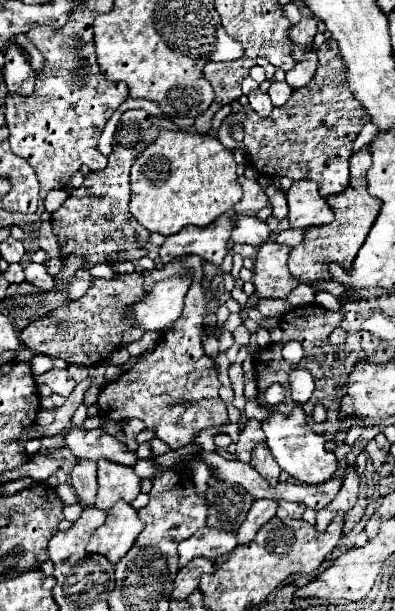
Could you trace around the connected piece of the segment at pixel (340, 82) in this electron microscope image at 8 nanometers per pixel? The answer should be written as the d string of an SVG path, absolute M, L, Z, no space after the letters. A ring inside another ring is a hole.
M333 38L325 40L317 48L317 54L319 66L311 84L307 84L303 90L295 90L287 104L273 108L271 116L265 120L261 120L249 106L241 108L239 114L229 114L221 124L217 138L229 150L243 148L251 158L249 162L261 176L313 180L319 186L319 194L325 198L339 194L349 186L349 158L353 154L351 148L359 130L371 120L371 116L363 110L347 86L345 64L337 42ZM229 124L243 126L245 138L241 144L231 138Z

